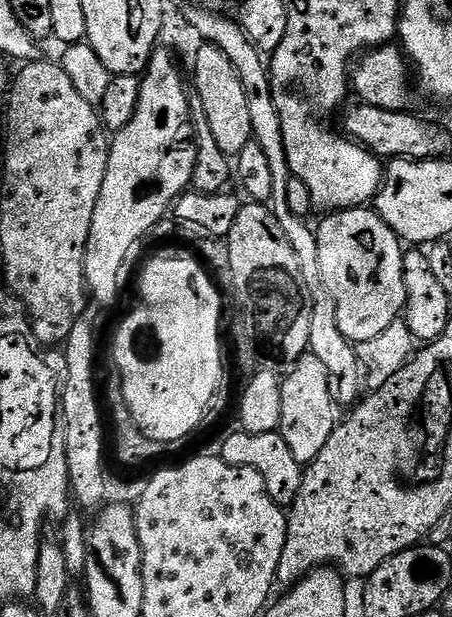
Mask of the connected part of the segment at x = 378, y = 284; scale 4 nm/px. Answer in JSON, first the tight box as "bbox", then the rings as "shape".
{"bbox":[317,207,406,345],"shape":[[[369,207],[343,208],[341,212],[331,212],[322,225],[317,225],[318,257],[320,270],[326,283],[326,289],[334,300],[336,318],[340,330],[346,339],[355,345],[368,342],[383,334],[394,319],[403,315],[406,306],[406,292],[402,259],[403,241],[380,219],[378,213]]]}

